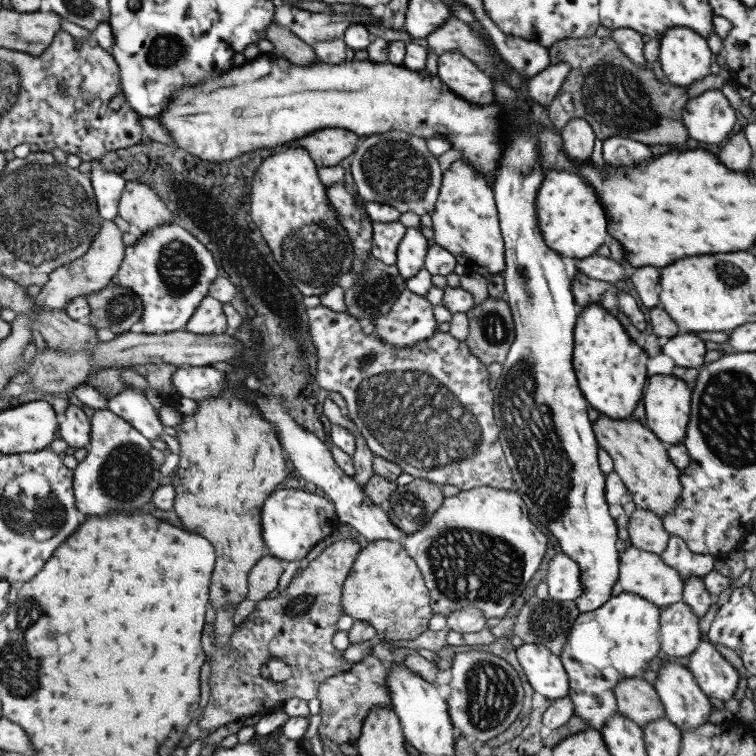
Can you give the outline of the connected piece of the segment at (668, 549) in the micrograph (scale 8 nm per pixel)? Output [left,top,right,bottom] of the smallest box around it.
[659,534,716,583]

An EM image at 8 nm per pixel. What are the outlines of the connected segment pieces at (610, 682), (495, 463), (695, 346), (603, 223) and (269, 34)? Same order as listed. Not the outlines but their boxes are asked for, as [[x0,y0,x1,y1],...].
[[558,591,660,730],[305,305,516,491],[660,332,705,369],[535,171,607,259],[265,20,317,66]]

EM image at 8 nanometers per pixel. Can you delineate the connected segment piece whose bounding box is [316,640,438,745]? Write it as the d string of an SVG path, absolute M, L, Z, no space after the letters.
M375 640L371 650L365 654L360 662L353 664L353 668L347 672L337 673L335 676L325 678L317 688L316 698L319 700L318 714L321 717L321 725L317 734L329 739L332 743L343 744L355 742L360 738L363 718L371 708L387 706L391 709L391 697L389 689L385 685L385 678L392 667L404 667L406 670L417 674L425 682L433 682L438 669L432 663L427 662L418 652L411 648L400 648L387 641Z

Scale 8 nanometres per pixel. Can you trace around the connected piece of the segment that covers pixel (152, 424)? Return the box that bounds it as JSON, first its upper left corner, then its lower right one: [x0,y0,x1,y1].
[107,386,165,444]

